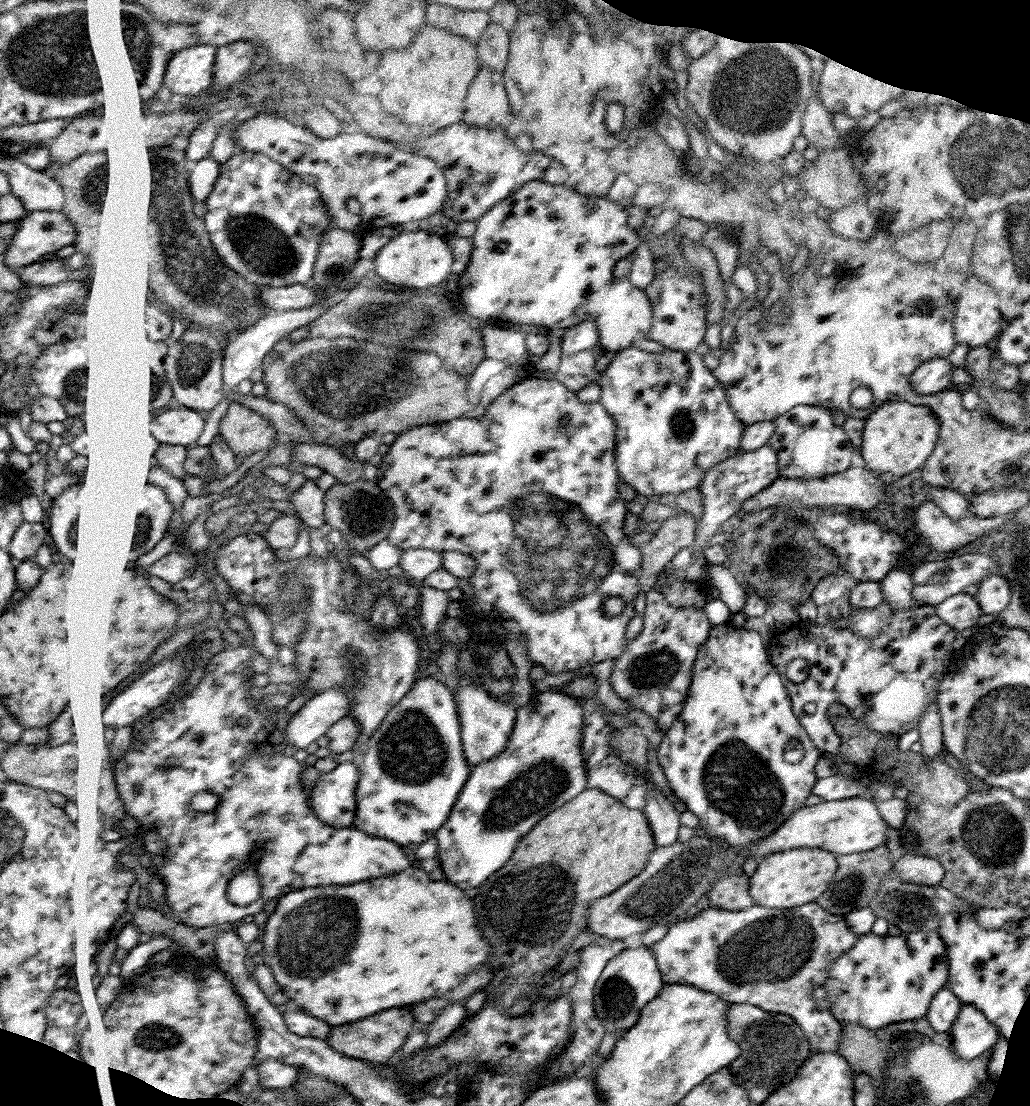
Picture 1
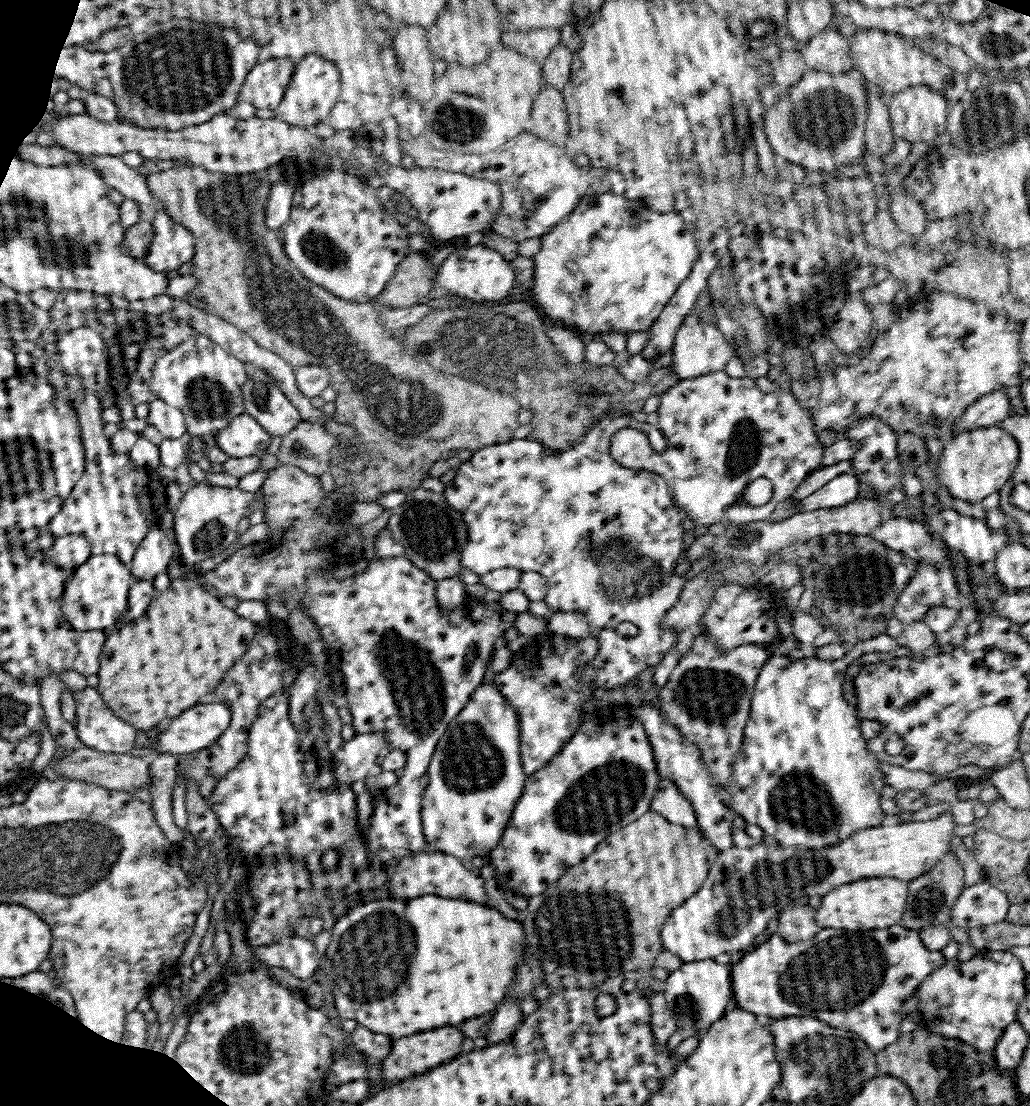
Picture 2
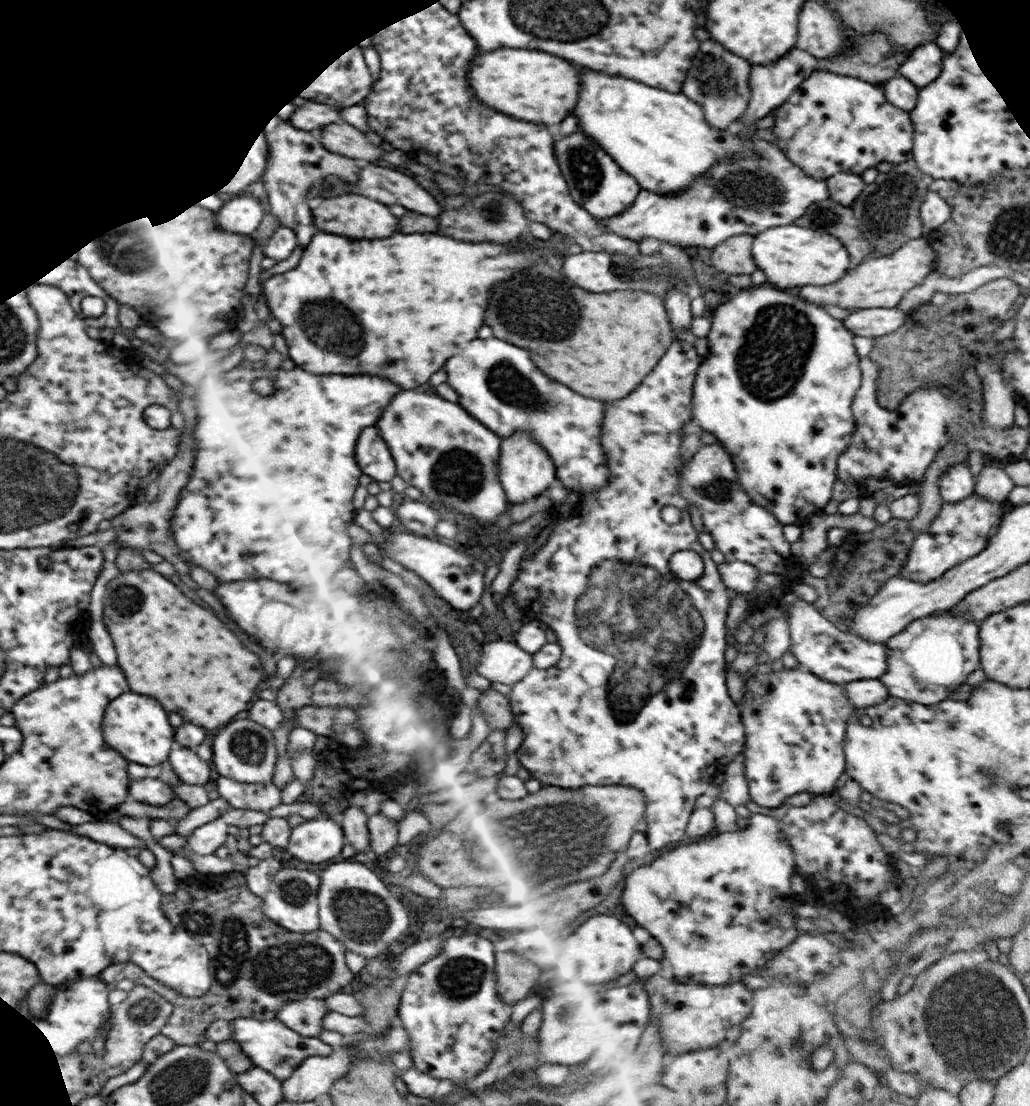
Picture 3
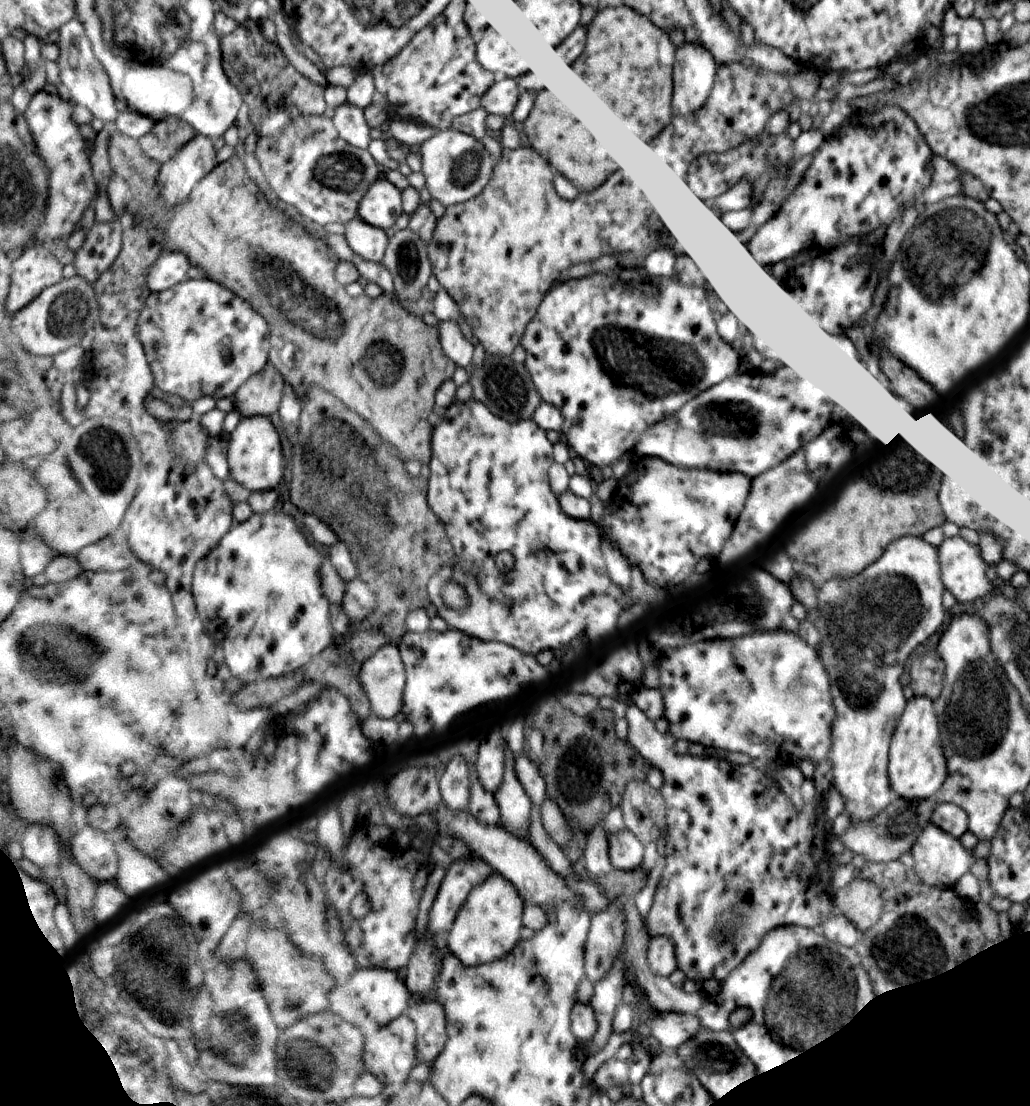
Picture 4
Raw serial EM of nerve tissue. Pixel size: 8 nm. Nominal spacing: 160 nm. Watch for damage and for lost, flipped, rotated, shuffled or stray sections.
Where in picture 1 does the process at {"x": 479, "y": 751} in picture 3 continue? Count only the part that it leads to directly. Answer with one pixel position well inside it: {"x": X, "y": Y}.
{"x": 345, "y": 470}

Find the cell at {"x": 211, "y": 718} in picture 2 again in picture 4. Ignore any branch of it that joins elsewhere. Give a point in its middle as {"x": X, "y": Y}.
{"x": 695, "y": 68}

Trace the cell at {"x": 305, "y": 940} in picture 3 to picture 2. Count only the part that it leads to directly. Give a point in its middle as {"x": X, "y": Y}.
{"x": 133, "y": 340}

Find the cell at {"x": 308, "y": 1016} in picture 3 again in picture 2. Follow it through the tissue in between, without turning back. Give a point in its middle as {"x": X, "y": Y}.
{"x": 75, "y": 240}

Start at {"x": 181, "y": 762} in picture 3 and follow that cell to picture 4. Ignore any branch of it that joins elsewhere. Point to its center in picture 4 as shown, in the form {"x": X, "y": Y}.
{"x": 500, "y": 100}

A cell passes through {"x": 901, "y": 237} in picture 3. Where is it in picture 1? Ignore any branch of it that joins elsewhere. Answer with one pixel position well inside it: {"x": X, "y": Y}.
{"x": 912, "y": 906}

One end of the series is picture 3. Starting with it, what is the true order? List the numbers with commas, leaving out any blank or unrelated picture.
3, 1, 2, 4

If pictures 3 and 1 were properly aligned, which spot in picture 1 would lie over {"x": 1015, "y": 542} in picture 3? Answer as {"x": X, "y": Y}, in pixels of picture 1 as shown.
{"x": 911, "y": 539}

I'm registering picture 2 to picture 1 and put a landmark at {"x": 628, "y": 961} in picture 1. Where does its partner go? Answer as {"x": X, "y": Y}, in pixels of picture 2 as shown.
{"x": 691, "y": 983}

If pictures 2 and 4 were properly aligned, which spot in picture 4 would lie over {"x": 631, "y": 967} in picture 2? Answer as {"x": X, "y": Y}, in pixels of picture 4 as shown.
{"x": 939, "y": 497}

